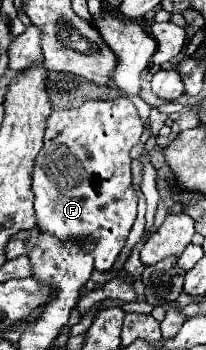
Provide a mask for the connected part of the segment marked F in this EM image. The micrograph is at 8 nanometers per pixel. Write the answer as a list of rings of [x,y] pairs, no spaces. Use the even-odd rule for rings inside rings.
[[[117,97],[111,101],[85,101],[77,109],[55,111],[47,121],[45,145],[39,151],[33,167],[33,193],[37,225],[51,231],[55,237],[79,239],[97,237],[95,241],[95,269],[109,271],[119,251],[123,249],[129,229],[137,217],[137,193],[131,187],[131,157],[129,151],[139,143],[143,125],[137,109],[129,97]]]

